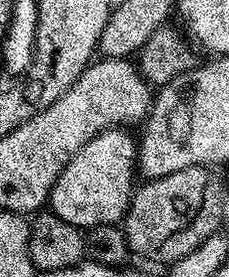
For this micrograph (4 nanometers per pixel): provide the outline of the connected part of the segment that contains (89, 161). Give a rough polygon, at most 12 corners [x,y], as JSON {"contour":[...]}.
{"contour":[[98,133],[71,156],[50,212],[81,230],[119,225],[137,141]]}

